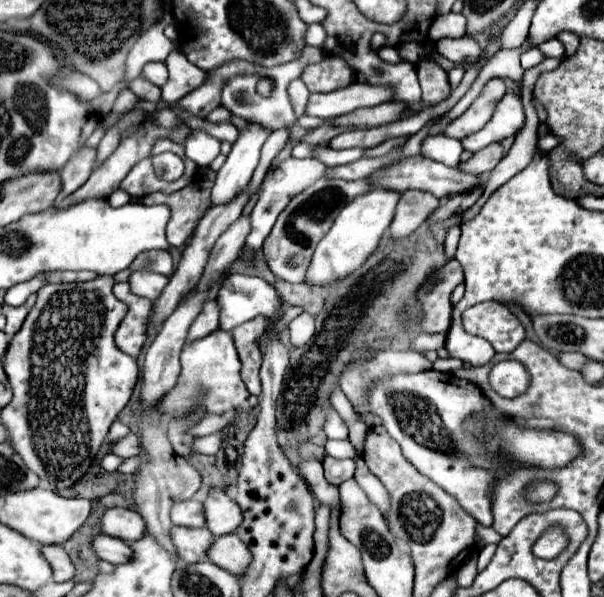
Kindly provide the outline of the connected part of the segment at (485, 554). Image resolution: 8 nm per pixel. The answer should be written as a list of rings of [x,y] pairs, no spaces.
[[[489,544],[489,546],[485,546],[485,548],[481,548],[479,550],[479,564],[477,564],[477,570],[481,572],[487,564],[489,564],[489,560],[493,558],[493,554],[495,554],[495,544]]]

